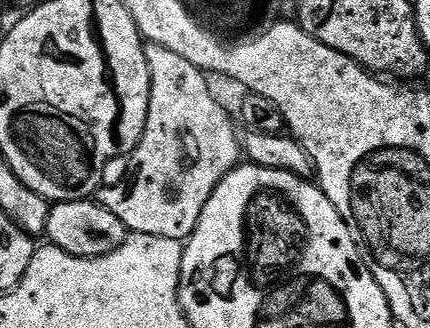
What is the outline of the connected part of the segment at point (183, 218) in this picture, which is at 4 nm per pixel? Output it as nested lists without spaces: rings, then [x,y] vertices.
[[[146,43],[145,57],[151,78],[145,132],[135,151],[128,157],[129,169],[126,170],[125,177],[114,188],[107,189],[105,193],[102,191],[99,203],[111,210],[111,214],[115,214],[115,218],[119,218],[119,222],[123,222],[130,233],[151,234],[184,242],[195,230],[203,214],[203,206],[207,206],[219,182],[228,172],[238,167],[243,156],[243,144],[239,132],[237,136],[233,129],[224,106],[209,93],[206,73],[191,66],[187,58],[179,58],[179,54],[158,44]]]

